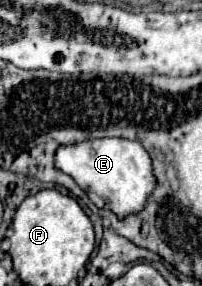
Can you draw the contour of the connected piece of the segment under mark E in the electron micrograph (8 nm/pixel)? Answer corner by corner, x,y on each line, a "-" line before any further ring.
112,137
60,147
56,151
56,167
70,175
88,193
90,201
96,207
110,209
120,219
140,213
140,209
144,209
148,197
152,195
152,189
156,189
152,159
138,141

